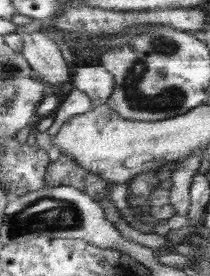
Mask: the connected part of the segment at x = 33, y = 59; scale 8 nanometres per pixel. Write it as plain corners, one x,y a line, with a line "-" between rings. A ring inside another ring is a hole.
44,30
24,33
22,40
25,42
22,53
36,75
44,77
50,86
62,86
71,81
74,65
66,63
60,46
48,38

